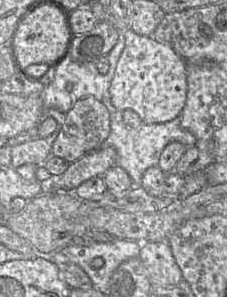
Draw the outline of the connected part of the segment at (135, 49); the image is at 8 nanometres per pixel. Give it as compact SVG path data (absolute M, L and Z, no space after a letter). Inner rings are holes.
M133 30L127 31L126 34L124 35L125 46L118 60L114 76L109 87L110 99L114 107L120 111L124 111L127 109L133 110L139 115L141 121L144 124L165 123L180 116L185 106L187 98L187 74L186 74L187 63L185 62L185 60L180 55L178 55L173 48L166 44L156 41L152 36L138 35L135 32L133 32Z

